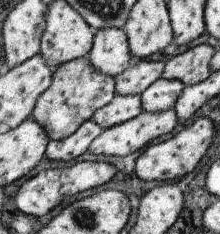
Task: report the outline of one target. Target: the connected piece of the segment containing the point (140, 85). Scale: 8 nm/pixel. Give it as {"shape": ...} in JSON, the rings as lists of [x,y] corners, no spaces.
{"shape":[[[143,59],[133,67],[126,68],[115,78],[115,93],[127,96],[128,94],[140,95],[146,91],[158,78],[163,77],[165,62]]]}

